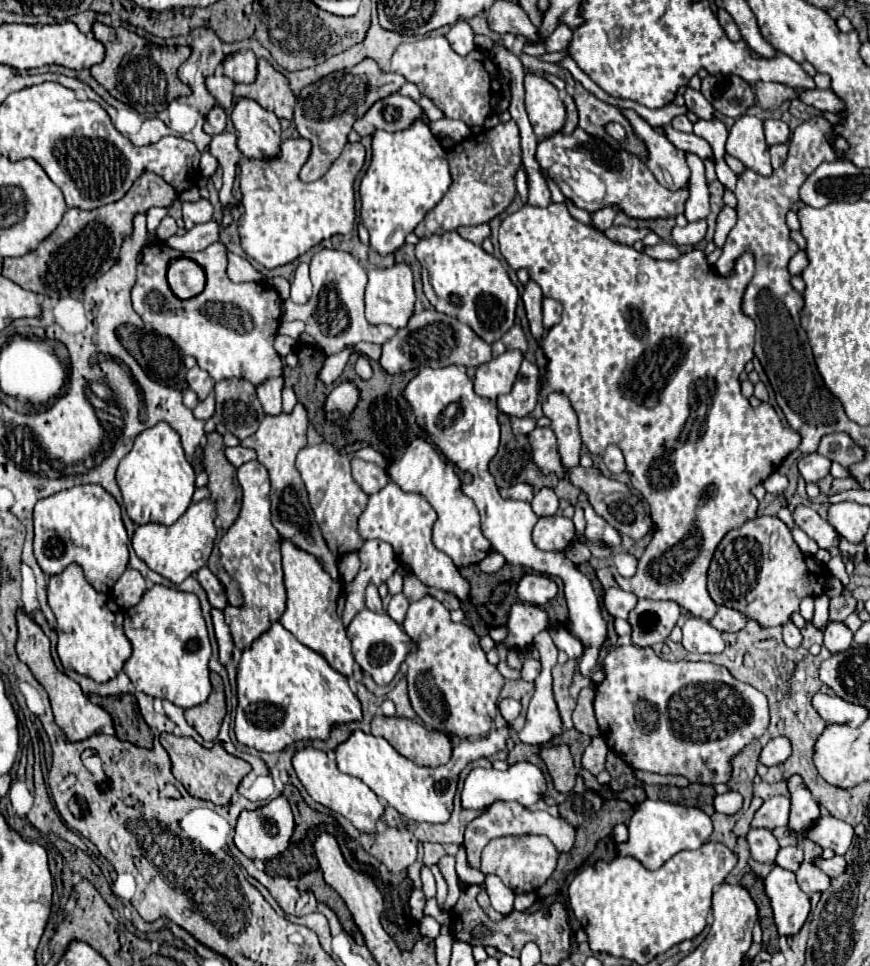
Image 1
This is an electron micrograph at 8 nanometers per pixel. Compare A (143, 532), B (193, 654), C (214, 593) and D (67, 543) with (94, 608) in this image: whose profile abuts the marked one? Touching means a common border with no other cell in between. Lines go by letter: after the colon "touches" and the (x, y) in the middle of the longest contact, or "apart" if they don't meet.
A: apart
B: touches (126, 638)
C: apart
D: touches (84, 577)

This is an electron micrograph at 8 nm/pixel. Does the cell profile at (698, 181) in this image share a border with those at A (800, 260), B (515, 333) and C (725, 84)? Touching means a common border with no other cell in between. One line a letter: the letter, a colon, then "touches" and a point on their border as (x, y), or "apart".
A: apart
B: apart
C: apart

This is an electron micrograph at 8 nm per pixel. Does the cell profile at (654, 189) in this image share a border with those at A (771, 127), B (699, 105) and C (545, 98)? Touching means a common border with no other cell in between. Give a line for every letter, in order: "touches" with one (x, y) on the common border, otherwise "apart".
A: apart
B: apart
C: touches (549, 135)

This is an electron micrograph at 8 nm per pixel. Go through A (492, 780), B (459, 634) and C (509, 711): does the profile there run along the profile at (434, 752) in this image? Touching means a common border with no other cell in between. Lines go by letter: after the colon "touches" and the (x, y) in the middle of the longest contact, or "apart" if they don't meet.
A: apart
B: touches (429, 727)
C: apart

